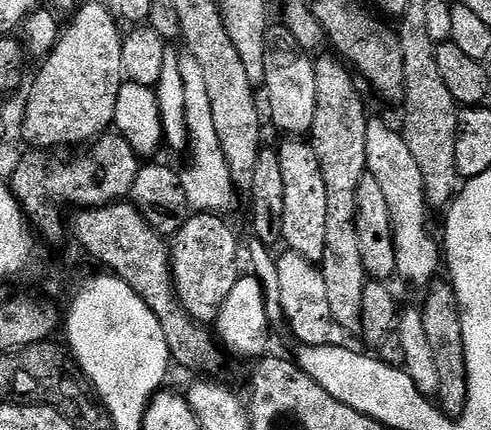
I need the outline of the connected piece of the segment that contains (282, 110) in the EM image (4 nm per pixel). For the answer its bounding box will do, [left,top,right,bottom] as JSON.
[262,24,318,139]

